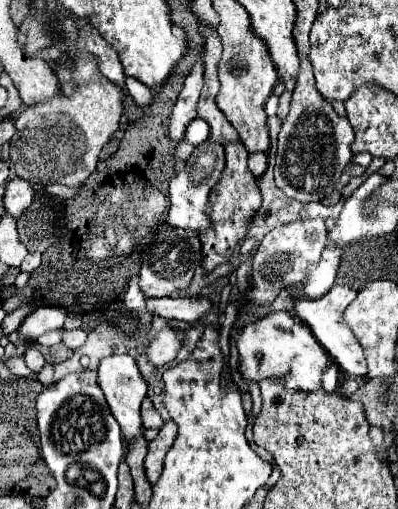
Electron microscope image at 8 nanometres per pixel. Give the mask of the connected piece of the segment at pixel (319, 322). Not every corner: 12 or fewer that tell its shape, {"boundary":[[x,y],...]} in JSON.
{"boundary":[[333,285],[295,311],[349,375],[367,375],[363,347],[343,323],[357,293]]}

